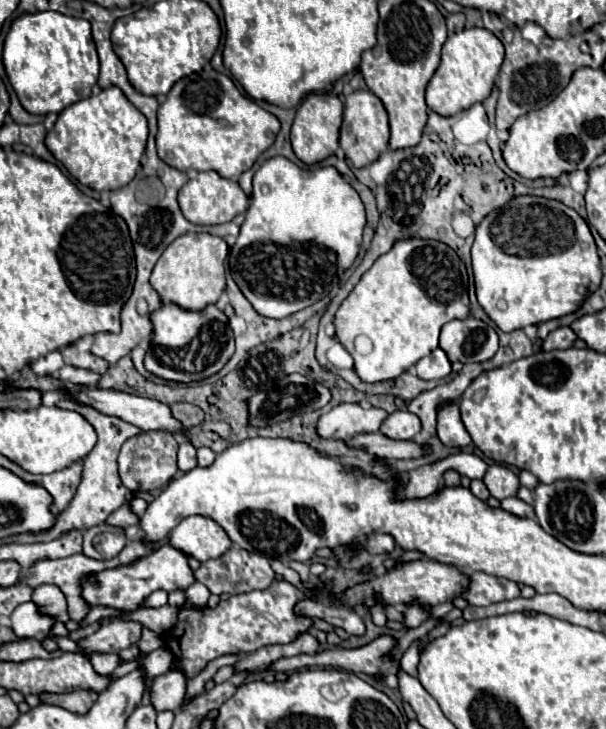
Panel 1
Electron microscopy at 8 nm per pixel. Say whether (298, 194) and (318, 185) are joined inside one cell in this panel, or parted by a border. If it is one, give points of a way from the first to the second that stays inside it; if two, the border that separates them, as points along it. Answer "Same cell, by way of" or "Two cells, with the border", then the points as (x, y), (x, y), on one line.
Same cell, by way of (297, 196)

